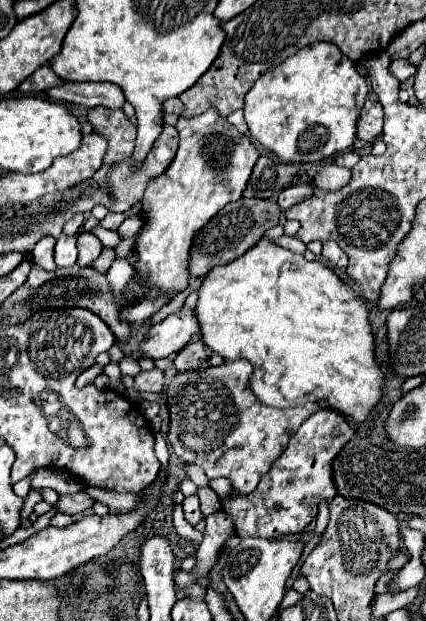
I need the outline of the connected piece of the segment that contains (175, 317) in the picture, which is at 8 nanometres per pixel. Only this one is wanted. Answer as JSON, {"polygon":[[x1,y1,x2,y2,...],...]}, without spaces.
{"polygon":[[180,310,170,314,160,324,154,324,146,338,140,342,140,358,166,358,172,352,184,348,194,334,198,334,194,310]]}

